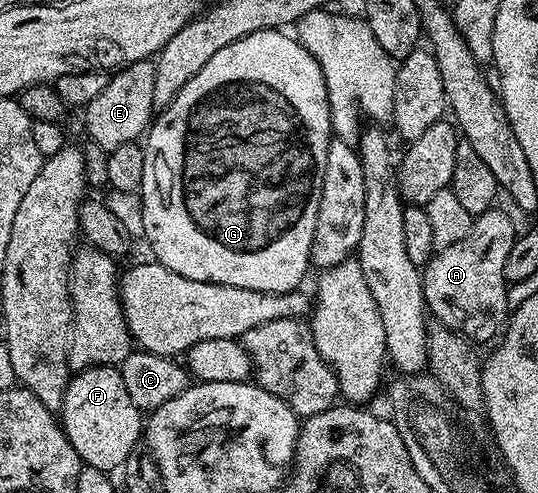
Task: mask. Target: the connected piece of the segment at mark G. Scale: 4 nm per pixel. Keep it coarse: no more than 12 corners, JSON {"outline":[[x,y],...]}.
{"outline":[[293,34],[230,43],[153,120],[153,258],[284,293],[328,145]]}

